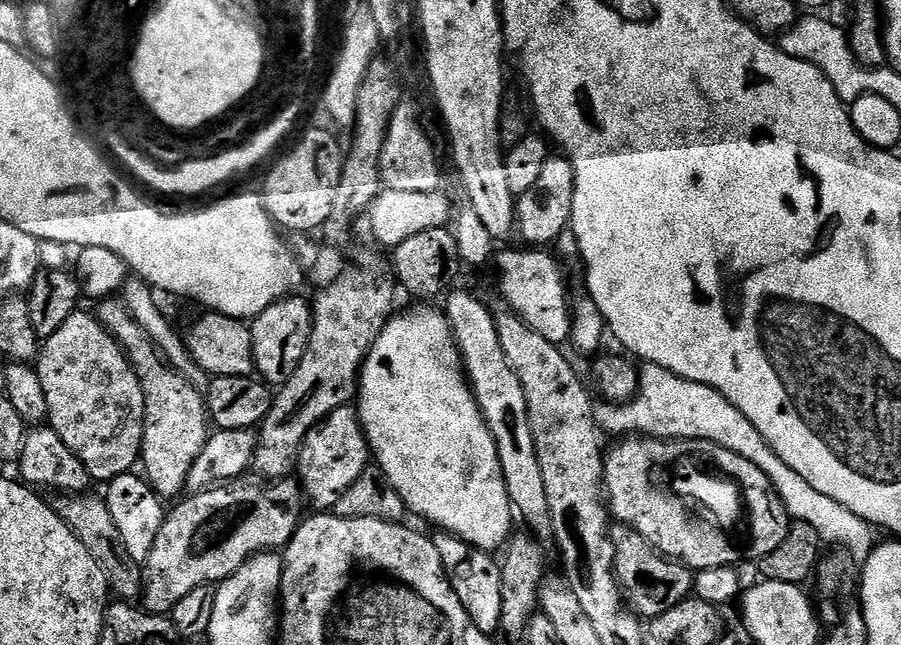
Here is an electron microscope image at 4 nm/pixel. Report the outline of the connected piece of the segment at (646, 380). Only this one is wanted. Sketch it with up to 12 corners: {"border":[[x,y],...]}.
{"border":[[657,364],[623,404],[595,405],[616,438],[709,440],[754,462],[793,521],[868,559],[873,525],[814,490],[742,410]]}

